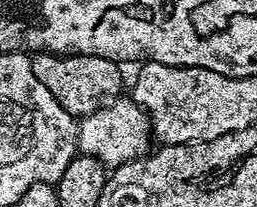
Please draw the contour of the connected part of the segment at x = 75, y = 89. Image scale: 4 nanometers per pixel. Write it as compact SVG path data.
M38 52L30 58L36 80L56 96L56 100L72 115L85 116L98 109L103 100L117 95L122 86L119 63L113 58L87 54L48 54Z

